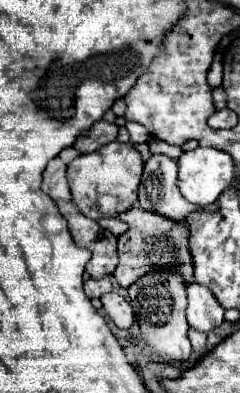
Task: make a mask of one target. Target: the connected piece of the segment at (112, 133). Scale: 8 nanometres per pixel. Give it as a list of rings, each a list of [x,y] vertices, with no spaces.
[[[98,121],[98,123],[90,129],[90,133],[88,133],[86,137],[80,137],[80,139],[76,141],[74,147],[76,147],[80,153],[92,153],[92,151],[100,149],[102,145],[116,141],[116,137],[118,137],[118,125],[106,123],[106,121]]]

